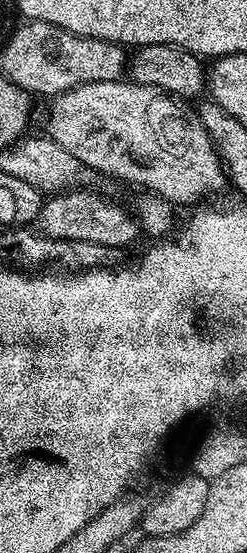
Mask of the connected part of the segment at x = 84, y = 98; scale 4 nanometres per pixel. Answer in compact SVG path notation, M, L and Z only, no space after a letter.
M124 79L107 82L87 82L48 101L49 128L47 135L67 154L75 154L86 169L94 168L105 176L126 180L129 184L142 184L145 190L169 201L174 206L196 205L203 196L221 192L227 188L226 165L217 152L198 113L189 109L184 99L168 94L159 94L156 88L145 88L141 84Z

